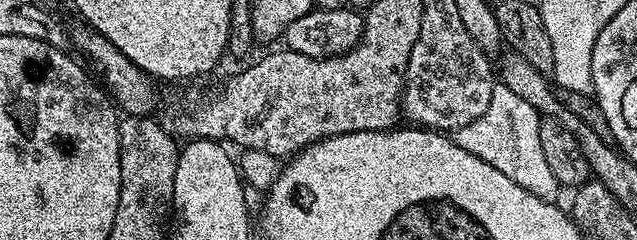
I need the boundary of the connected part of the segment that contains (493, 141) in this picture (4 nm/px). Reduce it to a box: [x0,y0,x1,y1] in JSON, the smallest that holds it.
[453,82,575,210]

